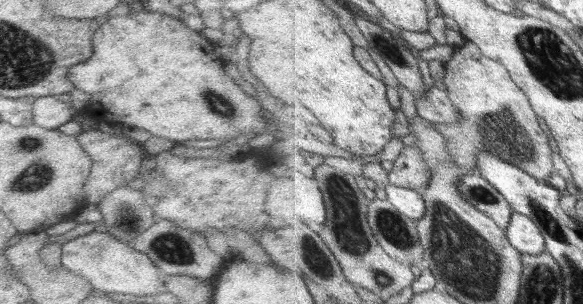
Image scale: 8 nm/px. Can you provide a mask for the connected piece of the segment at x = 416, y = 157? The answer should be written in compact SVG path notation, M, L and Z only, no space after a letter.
M417 144L403 148L390 173L389 183L424 193L431 184L431 169L425 159L425 153Z

